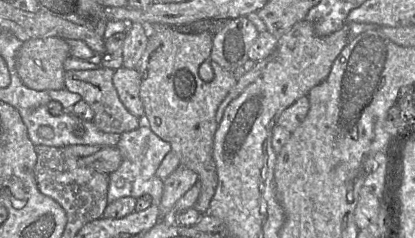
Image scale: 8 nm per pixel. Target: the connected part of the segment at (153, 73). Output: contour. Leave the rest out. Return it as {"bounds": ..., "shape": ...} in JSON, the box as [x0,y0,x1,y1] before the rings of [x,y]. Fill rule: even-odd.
{"bounds":[137,24,236,215],"shape":[[[164,24],[142,25],[148,42],[137,71],[141,76],[140,99],[144,108],[145,124],[154,134],[171,145],[171,151],[178,156],[180,165],[198,175],[200,194],[193,208],[202,215],[208,214],[210,201],[217,186],[216,166],[212,155],[214,135],[219,125],[215,115],[220,103],[236,84],[235,76],[211,60],[213,34],[208,32],[183,33],[171,25]],[[203,63],[209,63],[213,70],[214,77],[210,82],[203,81],[199,76],[199,68]]]}

